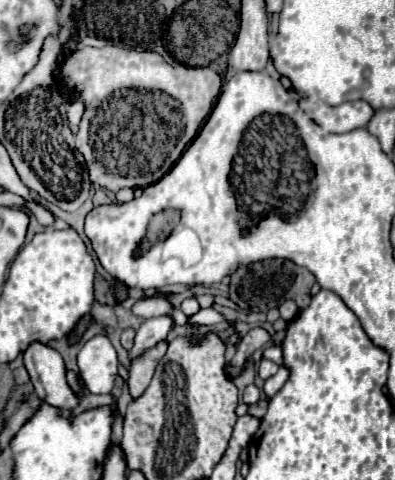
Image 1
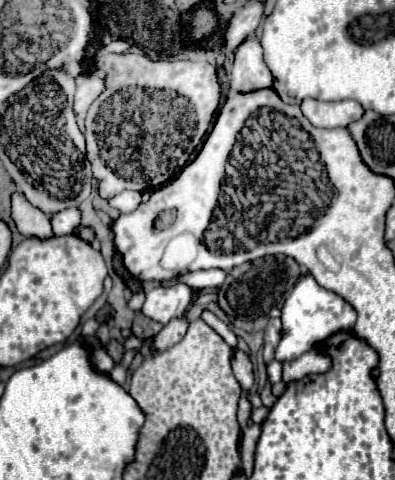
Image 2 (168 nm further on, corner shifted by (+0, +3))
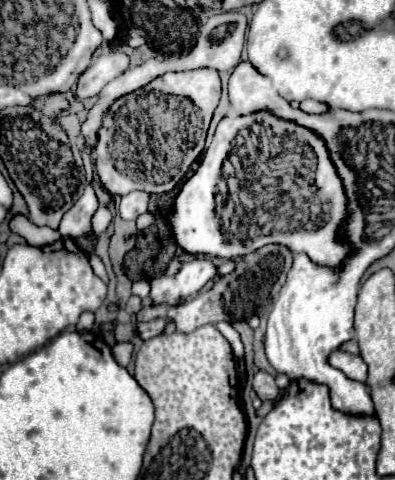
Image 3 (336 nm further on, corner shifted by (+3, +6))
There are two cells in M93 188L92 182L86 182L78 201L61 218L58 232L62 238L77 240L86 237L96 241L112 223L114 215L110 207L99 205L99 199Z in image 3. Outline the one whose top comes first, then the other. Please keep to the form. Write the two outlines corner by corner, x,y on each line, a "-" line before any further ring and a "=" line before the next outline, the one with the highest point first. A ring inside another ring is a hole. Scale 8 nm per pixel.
86,182
78,201
61,218
58,232
62,238
77,240
80,237
86,237
92,241
99,239
92,227
92,218
100,209
99,199
93,188
92,182
=
100,206
100,209
95,212
95,216
92,218
92,227
95,234
99,236
105,232
110,223
112,223
113,217
114,215
109,206

